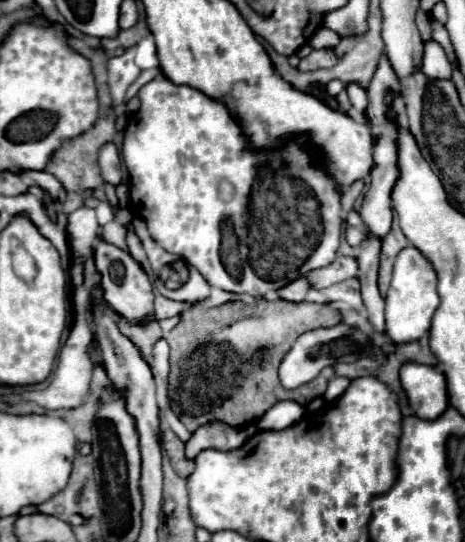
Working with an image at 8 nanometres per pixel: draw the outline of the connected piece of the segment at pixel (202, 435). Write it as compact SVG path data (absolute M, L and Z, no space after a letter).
M220 421L206 423L196 433L192 433L190 441L186 443L186 457L194 459L204 449L216 449L216 451L238 449L256 433L258 433L258 427L254 423L244 427L230 427Z

